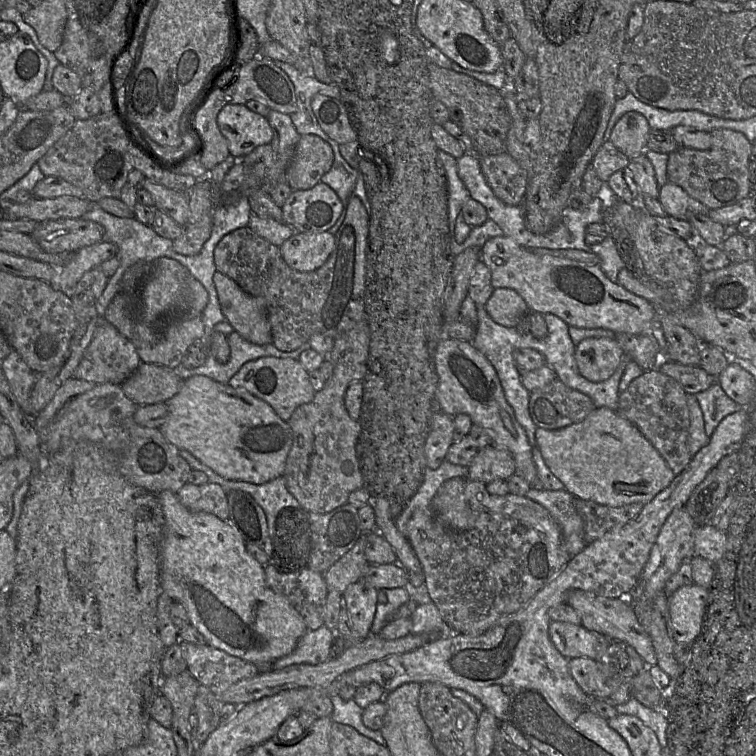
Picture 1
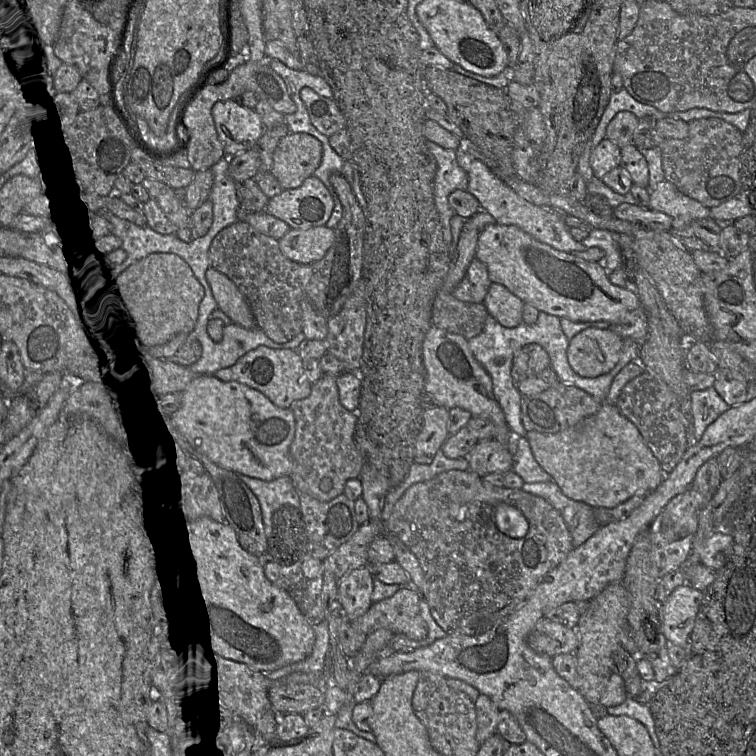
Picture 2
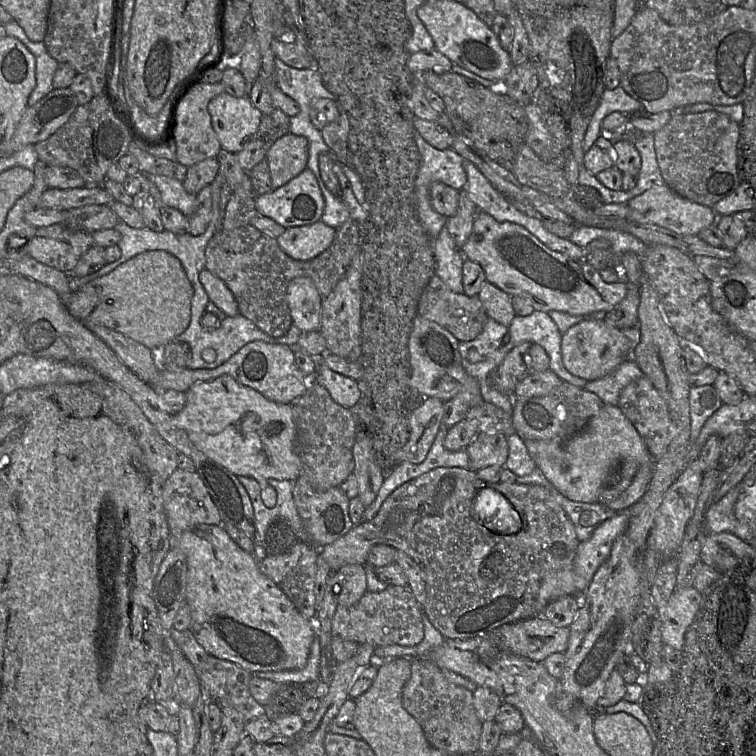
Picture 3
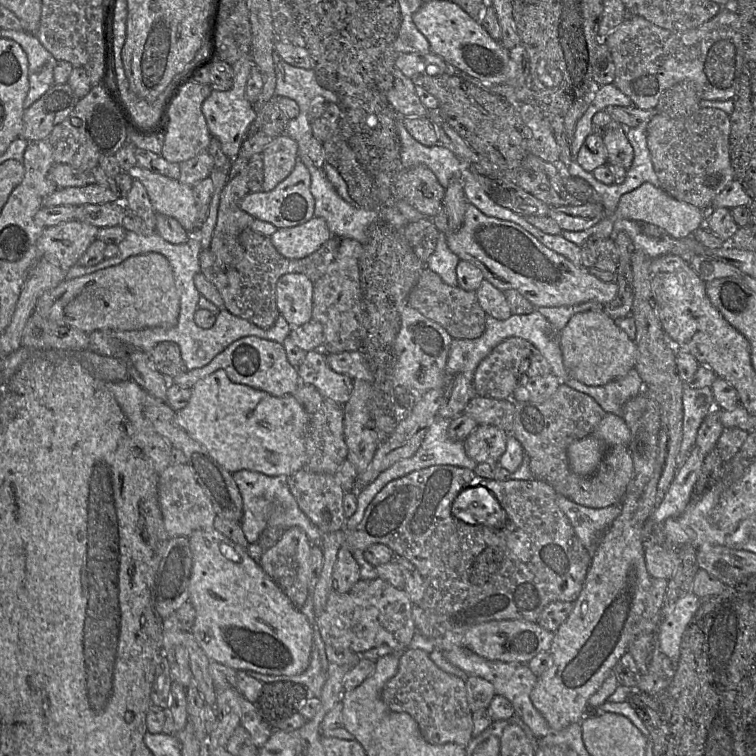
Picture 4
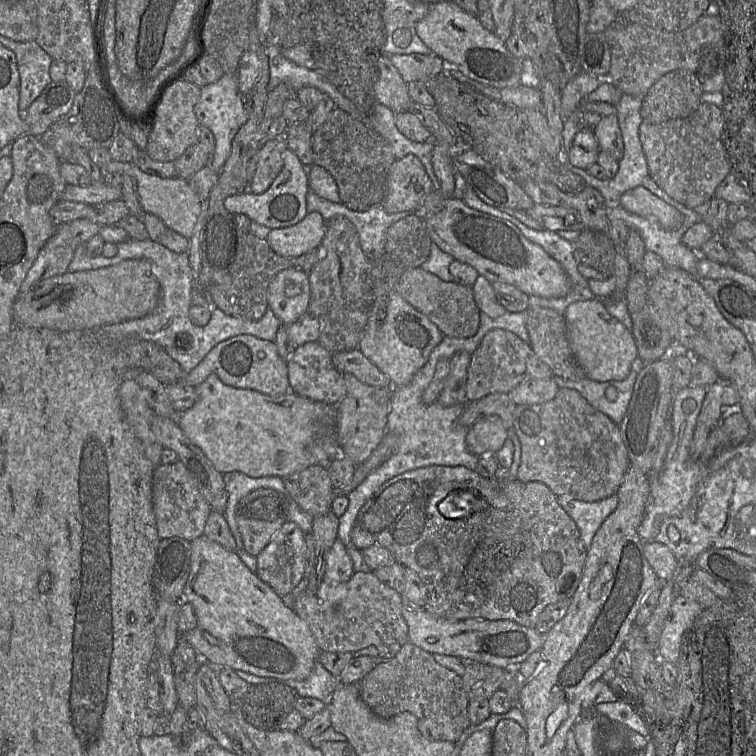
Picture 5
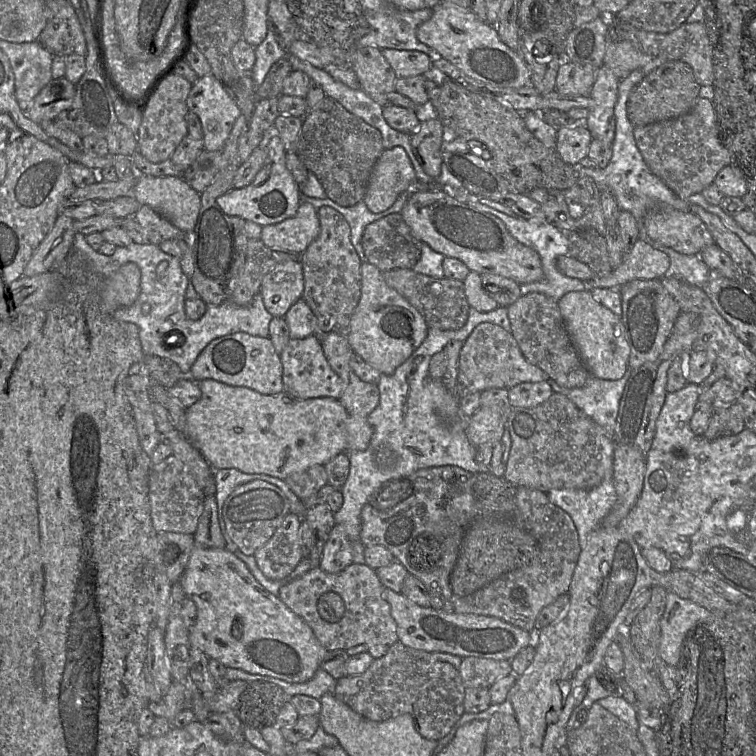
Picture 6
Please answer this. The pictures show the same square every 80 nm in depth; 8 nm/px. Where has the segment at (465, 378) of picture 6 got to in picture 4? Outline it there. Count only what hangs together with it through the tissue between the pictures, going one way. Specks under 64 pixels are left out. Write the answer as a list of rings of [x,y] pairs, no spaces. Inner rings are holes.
[[[511,337],[497,345],[476,368],[473,387],[477,396],[493,399],[512,399],[514,390],[529,378],[551,374],[551,367],[541,352],[525,339]]]

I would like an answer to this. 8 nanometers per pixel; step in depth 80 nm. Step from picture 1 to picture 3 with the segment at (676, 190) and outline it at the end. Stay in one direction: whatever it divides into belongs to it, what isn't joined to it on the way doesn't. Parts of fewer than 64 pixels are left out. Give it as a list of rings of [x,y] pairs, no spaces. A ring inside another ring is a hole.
[[[665,183],[652,186],[642,194],[629,200],[627,205],[631,210],[630,217],[625,220],[655,224],[676,234],[686,236],[698,235],[707,227],[715,225],[718,218],[712,208],[679,196]]]

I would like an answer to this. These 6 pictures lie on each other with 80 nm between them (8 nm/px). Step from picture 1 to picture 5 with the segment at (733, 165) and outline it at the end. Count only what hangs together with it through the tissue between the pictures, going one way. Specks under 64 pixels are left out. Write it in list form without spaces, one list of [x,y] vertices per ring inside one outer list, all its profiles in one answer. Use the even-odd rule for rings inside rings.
[[[701,102],[695,112],[685,118],[661,123],[642,122],[639,139],[647,160],[648,170],[657,183],[671,198],[682,205],[695,209],[709,203],[720,183],[732,172],[730,159],[724,145],[724,120],[722,110],[713,103]]]

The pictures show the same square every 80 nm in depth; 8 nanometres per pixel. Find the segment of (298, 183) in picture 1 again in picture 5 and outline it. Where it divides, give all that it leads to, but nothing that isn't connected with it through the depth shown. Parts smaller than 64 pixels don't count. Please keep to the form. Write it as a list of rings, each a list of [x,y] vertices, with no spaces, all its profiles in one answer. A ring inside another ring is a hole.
[[[282,136],[266,142],[258,149],[256,171],[247,185],[247,191],[260,194],[271,186],[282,170],[282,153],[287,148]]]

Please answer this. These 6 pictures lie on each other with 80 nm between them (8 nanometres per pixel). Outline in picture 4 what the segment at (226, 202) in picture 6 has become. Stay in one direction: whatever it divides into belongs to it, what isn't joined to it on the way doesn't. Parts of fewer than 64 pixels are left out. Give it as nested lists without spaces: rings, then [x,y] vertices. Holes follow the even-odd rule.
[[[299,159],[290,175],[270,191],[249,192],[240,207],[254,219],[266,221],[277,229],[304,224],[314,216],[315,201],[310,192],[311,174]]]

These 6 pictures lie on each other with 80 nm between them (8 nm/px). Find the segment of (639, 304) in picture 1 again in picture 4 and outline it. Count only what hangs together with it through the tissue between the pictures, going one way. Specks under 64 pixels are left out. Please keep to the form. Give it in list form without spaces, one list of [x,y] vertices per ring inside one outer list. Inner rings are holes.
[[[471,203],[467,205],[462,227],[446,236],[448,247],[461,260],[478,267],[484,278],[499,290],[517,290],[535,309],[572,306],[590,301],[606,305],[617,295],[618,285],[615,282],[604,282],[585,267],[576,267],[521,226],[487,216]]]

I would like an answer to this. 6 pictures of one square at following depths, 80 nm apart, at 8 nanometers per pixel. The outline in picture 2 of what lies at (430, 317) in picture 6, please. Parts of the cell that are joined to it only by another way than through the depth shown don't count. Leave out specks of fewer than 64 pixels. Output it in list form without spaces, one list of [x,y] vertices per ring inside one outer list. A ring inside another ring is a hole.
[[[441,288],[433,302],[432,323],[470,340],[482,332],[488,315],[484,303],[462,302]]]

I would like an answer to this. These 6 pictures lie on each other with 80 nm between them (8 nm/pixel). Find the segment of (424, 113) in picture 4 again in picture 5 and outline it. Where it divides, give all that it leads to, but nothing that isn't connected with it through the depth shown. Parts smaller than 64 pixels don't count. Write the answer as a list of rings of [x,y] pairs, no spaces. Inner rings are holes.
[[[383,52],[377,56],[377,78],[373,85],[375,99],[395,113],[408,111],[413,101],[408,93],[407,83],[390,61],[389,56]]]

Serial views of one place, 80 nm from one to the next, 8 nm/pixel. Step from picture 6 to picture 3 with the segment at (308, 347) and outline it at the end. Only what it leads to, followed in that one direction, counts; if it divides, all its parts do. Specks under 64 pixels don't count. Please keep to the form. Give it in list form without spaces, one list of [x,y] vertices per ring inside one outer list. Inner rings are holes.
[[[320,358],[313,380],[323,386],[339,405],[352,409],[361,398],[358,381],[334,372]]]

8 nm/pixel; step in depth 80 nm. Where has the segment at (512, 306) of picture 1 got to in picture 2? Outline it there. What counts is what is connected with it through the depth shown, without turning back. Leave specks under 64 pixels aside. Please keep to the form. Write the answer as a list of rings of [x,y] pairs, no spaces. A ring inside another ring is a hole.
[[[491,283],[484,305],[492,317],[506,328],[523,322],[524,302],[501,284]]]

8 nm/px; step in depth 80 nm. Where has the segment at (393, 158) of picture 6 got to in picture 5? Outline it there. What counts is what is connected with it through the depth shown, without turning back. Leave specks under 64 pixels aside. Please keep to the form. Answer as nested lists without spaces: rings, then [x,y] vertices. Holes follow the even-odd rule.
[[[408,154],[391,164],[381,205],[388,213],[421,211],[432,191],[431,180],[423,164],[415,155]]]

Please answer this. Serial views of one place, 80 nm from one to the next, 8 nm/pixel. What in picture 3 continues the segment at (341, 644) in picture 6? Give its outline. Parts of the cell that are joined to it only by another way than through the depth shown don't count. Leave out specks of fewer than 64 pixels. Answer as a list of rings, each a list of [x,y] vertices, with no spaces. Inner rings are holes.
[[[388,585],[380,592],[367,591],[356,604],[337,606],[332,619],[331,634],[359,645],[367,643],[375,647],[391,644],[413,646],[424,636],[422,607],[407,586]]]

